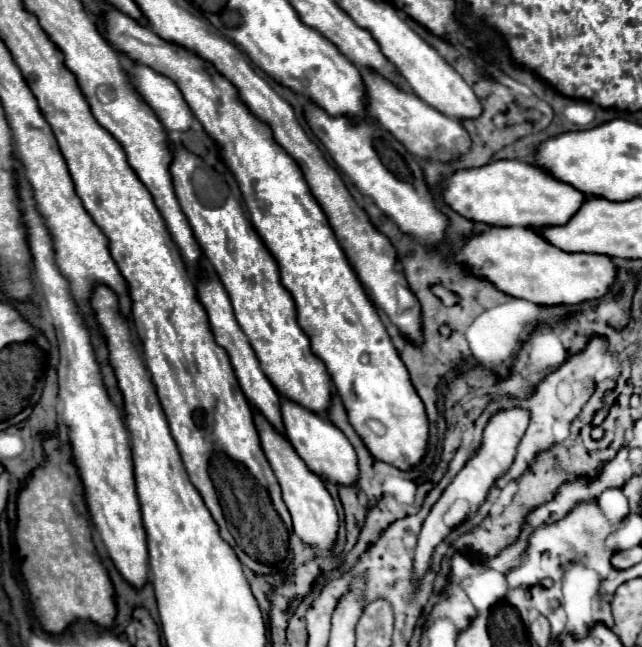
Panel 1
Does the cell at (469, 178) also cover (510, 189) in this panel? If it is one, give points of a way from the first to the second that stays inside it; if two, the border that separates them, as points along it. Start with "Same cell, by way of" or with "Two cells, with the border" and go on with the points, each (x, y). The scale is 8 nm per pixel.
Same cell, by way of (490, 181)

